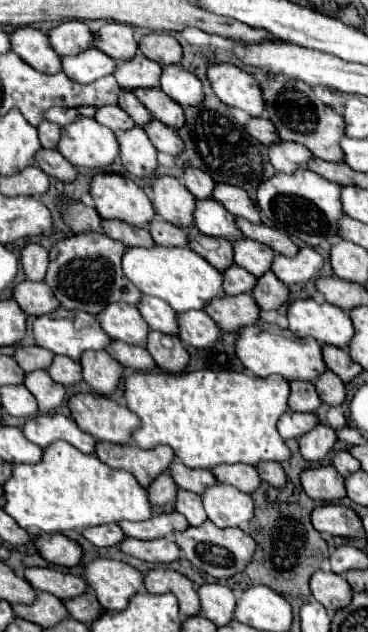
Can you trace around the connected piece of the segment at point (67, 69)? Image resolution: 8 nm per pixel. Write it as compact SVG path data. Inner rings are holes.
M90 47L88 51L74 55L74 57L62 57L64 73L78 83L92 83L100 77L112 75L116 69L116 61L108 57L104 51Z

